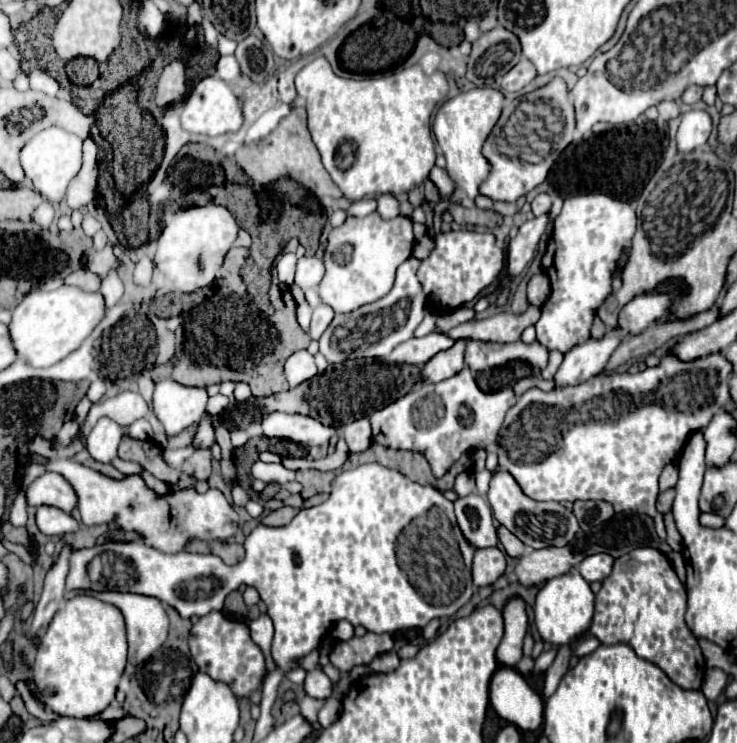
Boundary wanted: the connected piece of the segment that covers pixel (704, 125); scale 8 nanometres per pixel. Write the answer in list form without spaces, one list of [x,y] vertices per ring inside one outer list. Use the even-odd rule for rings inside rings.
[[[689,110],[683,114],[681,126],[677,130],[679,152],[691,152],[703,148],[707,138],[713,134],[713,120],[707,110]]]

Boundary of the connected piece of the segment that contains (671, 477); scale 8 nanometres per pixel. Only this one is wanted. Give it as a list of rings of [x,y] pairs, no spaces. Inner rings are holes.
[[[669,464],[667,468],[663,468],[661,478],[659,478],[659,488],[667,490],[667,488],[675,488],[679,480],[679,468],[675,464]]]

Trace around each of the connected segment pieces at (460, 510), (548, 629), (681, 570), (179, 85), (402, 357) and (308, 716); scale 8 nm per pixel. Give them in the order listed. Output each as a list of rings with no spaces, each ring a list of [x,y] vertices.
[[[479,494],[457,498],[455,516],[465,538],[475,548],[497,546],[497,530],[493,524],[493,512],[485,498],[481,498]]]
[[[577,568],[569,570],[567,574],[547,580],[539,588],[535,606],[533,606],[535,624],[537,624],[541,638],[545,642],[561,646],[561,644],[573,642],[577,636],[587,632],[587,628],[591,626],[591,618],[593,618],[593,598],[595,598],[595,594],[591,592],[587,580],[583,580],[583,576],[579,574]]]
[[[669,552],[669,560],[671,560],[671,564],[673,564],[675,572],[679,574],[681,582],[685,582],[685,560],[683,560],[681,552]]]
[[[175,60],[175,62],[167,64],[159,76],[155,102],[157,102],[157,106],[169,106],[169,104],[181,102],[185,94],[187,94],[185,66],[183,66],[183,62]]]
[[[431,332],[423,338],[411,338],[403,344],[399,344],[393,352],[391,352],[391,362],[395,364],[423,364],[427,362],[435,352],[445,350],[453,344],[453,338],[439,334],[439,332]]]
[[[309,696],[299,700],[299,712],[309,724],[317,722],[317,712],[321,710],[321,706],[323,706],[323,700],[315,700],[315,698],[309,698]]]

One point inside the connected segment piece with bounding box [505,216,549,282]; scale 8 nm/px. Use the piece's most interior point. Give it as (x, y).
(521, 249)

